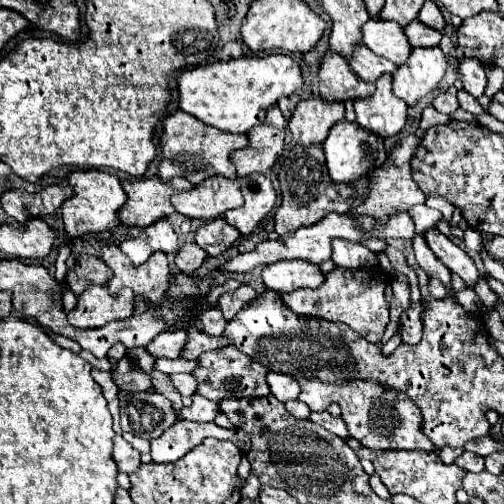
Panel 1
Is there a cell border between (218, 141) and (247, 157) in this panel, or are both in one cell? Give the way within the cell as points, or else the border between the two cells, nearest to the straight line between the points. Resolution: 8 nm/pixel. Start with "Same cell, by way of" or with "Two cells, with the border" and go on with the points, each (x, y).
Two cells, with the border (237, 179), (236, 169), (230, 160), (230, 156), (232, 152), (246, 148), (249, 144), (246, 134)

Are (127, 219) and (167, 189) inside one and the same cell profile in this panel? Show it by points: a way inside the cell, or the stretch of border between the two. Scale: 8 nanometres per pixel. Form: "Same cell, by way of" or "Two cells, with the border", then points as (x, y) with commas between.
Same cell, by way of (146, 200)

